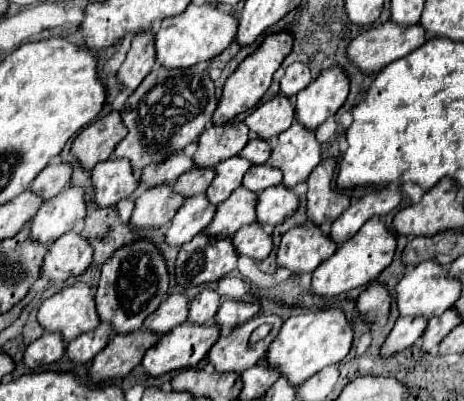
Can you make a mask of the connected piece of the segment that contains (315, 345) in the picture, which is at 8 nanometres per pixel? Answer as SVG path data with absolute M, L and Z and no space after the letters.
M321 309L289 317L269 347L269 365L279 367L291 383L301 385L323 367L345 359L353 343L353 321L341 309Z

